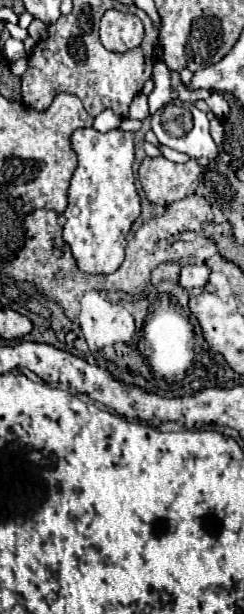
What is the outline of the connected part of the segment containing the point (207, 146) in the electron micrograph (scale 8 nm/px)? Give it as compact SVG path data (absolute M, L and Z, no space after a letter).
M183 103L182 105L185 105L193 113L193 129L185 137L171 137L169 133L163 131L163 127L161 127L161 113L157 111L151 117L151 123L153 123L153 133L157 135L159 143L165 145L165 147L171 147L175 151L187 153L193 159L207 157L211 161L217 161L219 149L217 149L215 141L209 135L209 119L207 119L207 115L201 113L193 104Z

